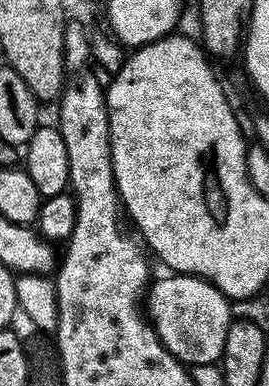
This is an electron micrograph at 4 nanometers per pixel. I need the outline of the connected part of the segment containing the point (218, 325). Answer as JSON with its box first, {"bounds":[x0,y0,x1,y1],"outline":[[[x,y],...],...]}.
{"bounds":[145,274,232,367],"outline":[[[168,274],[168,277],[151,283],[146,294],[145,309],[149,321],[155,328],[160,342],[184,365],[196,367],[215,365],[224,354],[226,332],[232,319],[231,301],[216,286],[204,278],[190,274]]]}

